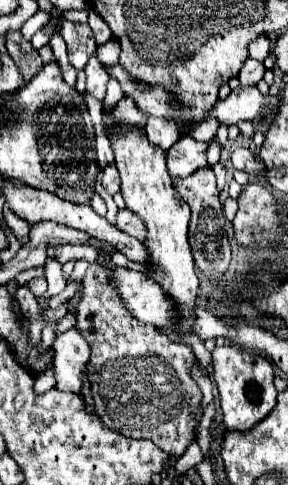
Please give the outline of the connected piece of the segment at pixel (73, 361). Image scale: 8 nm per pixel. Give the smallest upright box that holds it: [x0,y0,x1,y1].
[55,329,89,392]

